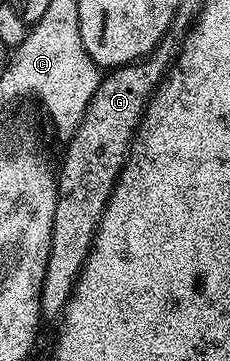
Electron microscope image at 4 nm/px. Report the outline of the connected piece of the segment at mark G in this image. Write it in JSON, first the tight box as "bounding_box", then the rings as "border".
{"bounding_box":[40,42,174,317],"border":[[[161,42],[150,55],[135,64],[111,69],[101,79],[98,90],[94,90],[94,98],[90,98],[90,106],[86,106],[83,122],[67,137],[68,149],[64,152],[60,168],[58,164],[54,230],[40,295],[40,311],[45,317],[59,317],[72,297],[76,278],[86,262],[96,237],[96,228],[112,196],[116,177],[128,161],[128,150],[136,136],[136,127],[144,117],[148,101],[173,63],[174,52],[167,48],[167,43]]]}

